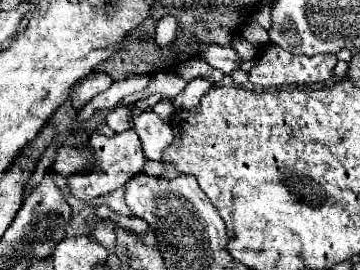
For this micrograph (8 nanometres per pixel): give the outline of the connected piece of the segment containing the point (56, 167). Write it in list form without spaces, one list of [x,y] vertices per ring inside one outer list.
[[[63,144],[57,148],[55,160],[51,164],[51,172],[61,174],[61,176],[69,176],[69,174],[89,168],[89,164],[93,164],[93,156],[89,150],[83,152],[83,150],[69,146],[69,144]]]

